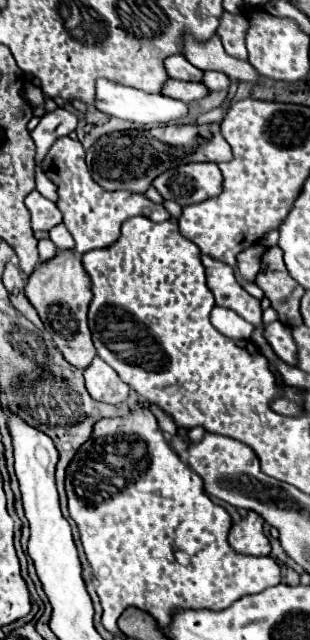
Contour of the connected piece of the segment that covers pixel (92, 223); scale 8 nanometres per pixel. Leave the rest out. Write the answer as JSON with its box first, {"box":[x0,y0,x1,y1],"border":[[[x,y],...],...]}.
{"box":[44,137,164,255],"border":[[[70,137],[58,139],[52,149],[48,151],[44,163],[44,173],[56,183],[58,187],[58,207],[64,215],[64,225],[70,231],[70,235],[76,241],[76,251],[80,255],[92,251],[92,249],[104,249],[112,245],[118,239],[120,225],[128,217],[144,215],[152,221],[164,221],[164,205],[156,205],[146,195],[130,193],[130,191],[104,191],[96,181],[92,181],[86,163],[84,163],[84,147],[80,141],[74,141]]]}

